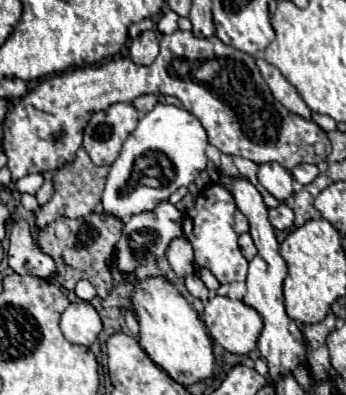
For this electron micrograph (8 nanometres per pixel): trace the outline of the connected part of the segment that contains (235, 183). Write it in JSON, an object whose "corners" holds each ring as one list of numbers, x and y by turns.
{"corners":[[220,175,216,179,222,187,226,187,232,197,236,199,236,207,246,215,248,223,250,223,250,235,254,239,254,245,258,249,256,257,248,263,248,277,246,277,246,295,244,295,244,303,252,309,256,309,264,321,264,329,258,337,258,349,262,353,262,357,268,363,270,369,270,377,272,379,280,379,282,375,290,373,296,365,300,365,306,359,306,349,304,349,304,335,298,329,296,321,292,321,286,311,284,311,284,295,282,295,282,281,288,273,286,261,280,255,280,245,276,241,276,233,268,221,268,209,262,201,262,195,258,191,258,187,254,183,250,183,250,179,246,177,230,177,230,175]]}

